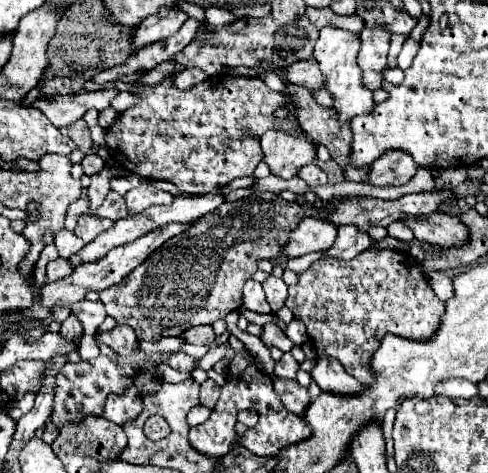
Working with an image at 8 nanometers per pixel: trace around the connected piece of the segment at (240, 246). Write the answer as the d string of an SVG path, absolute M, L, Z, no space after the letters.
M255 192L253 196L249 198L243 198L243 200L235 200L235 202L223 202L223 206L219 206L219 210L213 210L211 214L205 214L203 218L195 220L191 224L189 230L177 234L175 238L167 240L163 246L159 246L159 250L155 250L151 254L151 258L147 258L147 262L143 262L143 266L137 266L131 274L127 274L127 278L123 278L123 282L119 282L119 286L111 286L103 292L99 292L101 296L101 302L105 304L107 308L107 314L113 316L117 320L117 324L127 324L135 330L137 338L139 340L159 340L161 336L177 336L177 334L183 334L185 330L193 328L193 326L201 326L201 324L213 324L215 320L223 318L229 310L235 310L235 308L241 308L241 290L243 290L243 284L255 274L257 270L257 262L267 258L267 260L279 260L281 254L279 254L279 246L283 246L283 242L287 242L287 234L291 230L295 230L295 226L303 220L305 212L303 208L297 204L297 202L287 202L283 200L279 194L271 194L271 192Z

